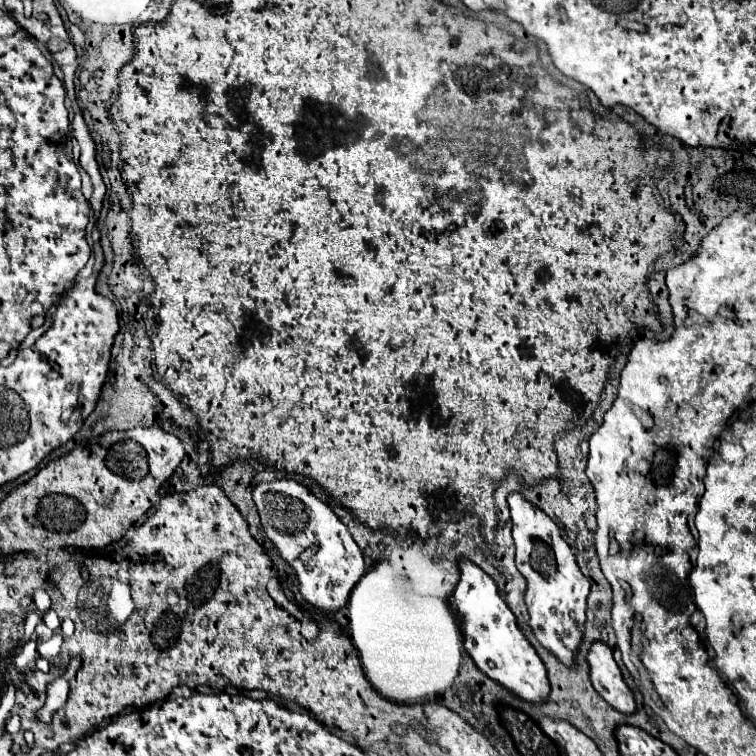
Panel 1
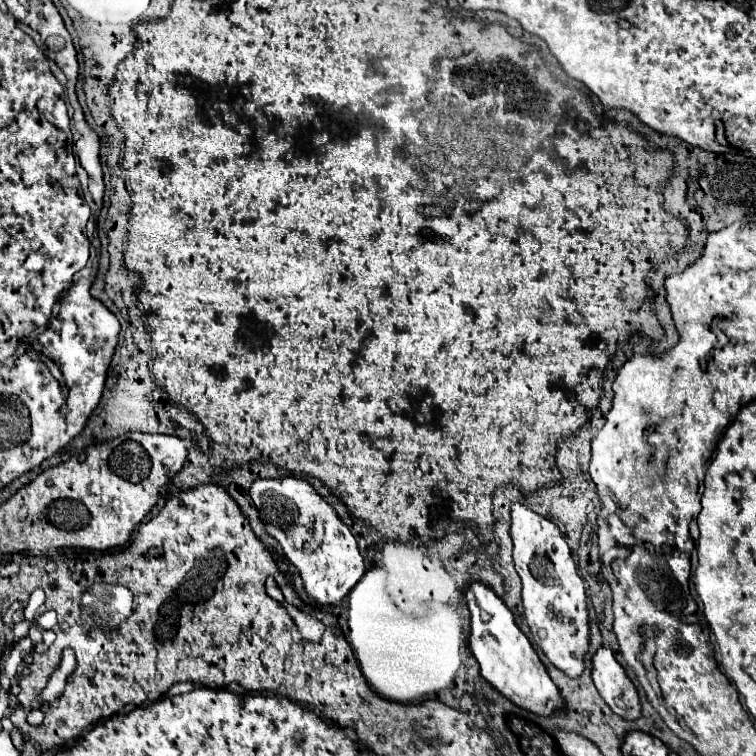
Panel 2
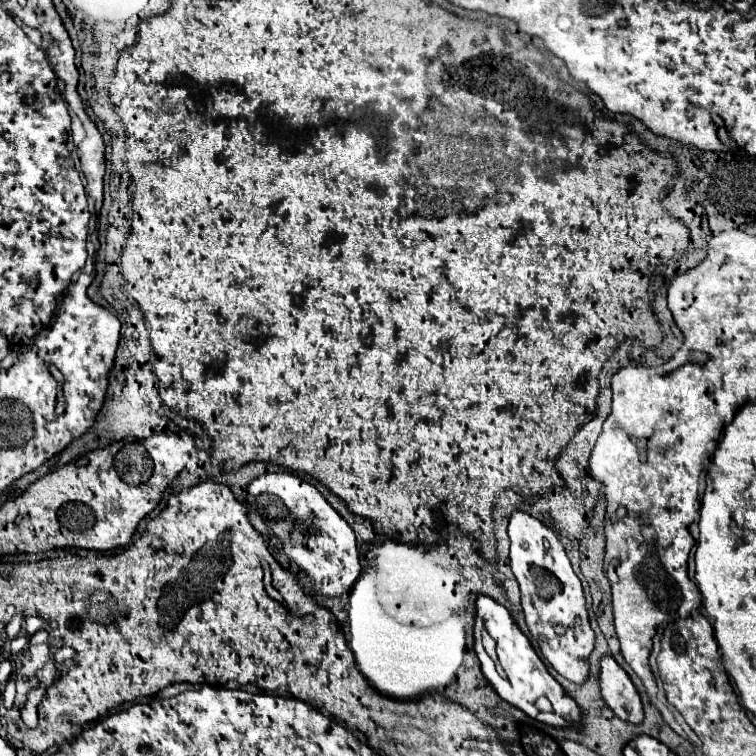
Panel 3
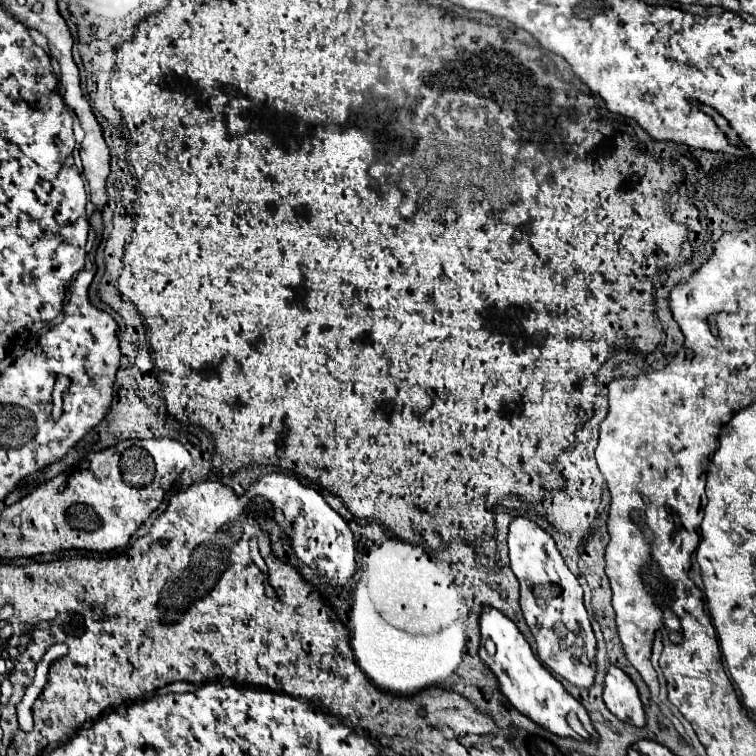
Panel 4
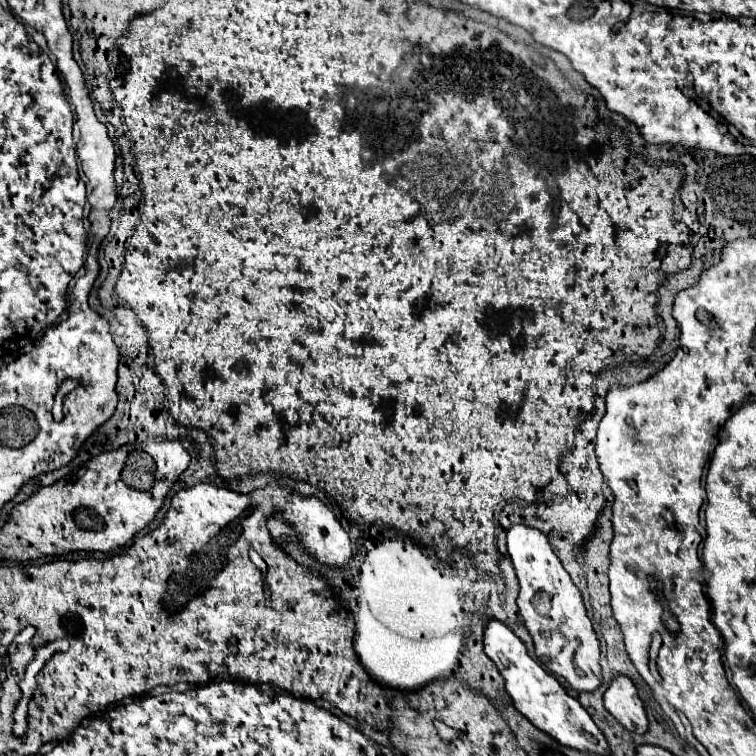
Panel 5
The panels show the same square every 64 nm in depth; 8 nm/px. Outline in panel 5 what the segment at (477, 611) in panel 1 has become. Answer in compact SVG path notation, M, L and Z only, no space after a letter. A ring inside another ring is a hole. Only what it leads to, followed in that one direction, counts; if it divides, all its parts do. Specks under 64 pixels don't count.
M490 618L484 628L484 652L502 674L506 682L506 692L510 694L514 708L522 712L536 728L550 734L564 746L572 746L572 748L588 750L596 754L608 754L608 742L598 730L598 726L594 724L594 720L590 718L590 714L582 708L582 704L576 698L572 698L560 686L560 682L552 674L548 674L536 660L530 658L524 642L512 632L512 628L508 628L504 622L496 618ZM582 730L590 732L594 740L588 740L582 734Z

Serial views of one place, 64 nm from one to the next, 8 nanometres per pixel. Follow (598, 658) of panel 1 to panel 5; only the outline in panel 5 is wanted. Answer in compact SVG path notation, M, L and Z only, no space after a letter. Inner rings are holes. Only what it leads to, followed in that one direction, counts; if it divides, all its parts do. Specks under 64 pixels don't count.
M618 674L612 678L608 690L604 692L604 706L606 710L628 730L634 730L638 734L644 734L648 728L644 704L638 698L634 682Z

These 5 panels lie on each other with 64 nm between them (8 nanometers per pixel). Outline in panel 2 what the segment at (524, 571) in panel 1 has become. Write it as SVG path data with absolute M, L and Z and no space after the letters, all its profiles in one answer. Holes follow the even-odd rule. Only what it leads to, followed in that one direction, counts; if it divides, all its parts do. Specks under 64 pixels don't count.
M512 502L510 536L514 542L514 566L522 578L522 600L526 622L534 634L532 638L556 668L576 678L584 670L584 654L588 652L586 582L578 574L572 552L558 526L520 502Z

